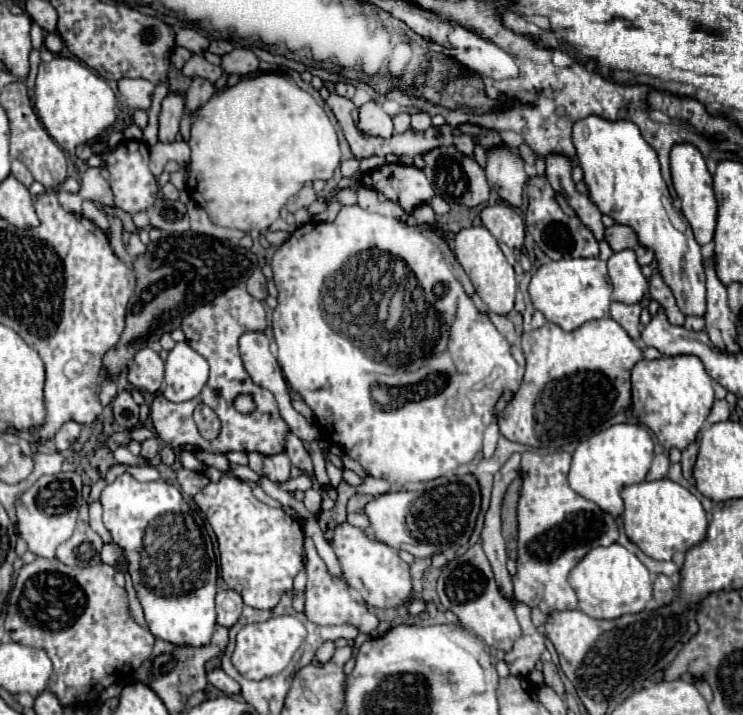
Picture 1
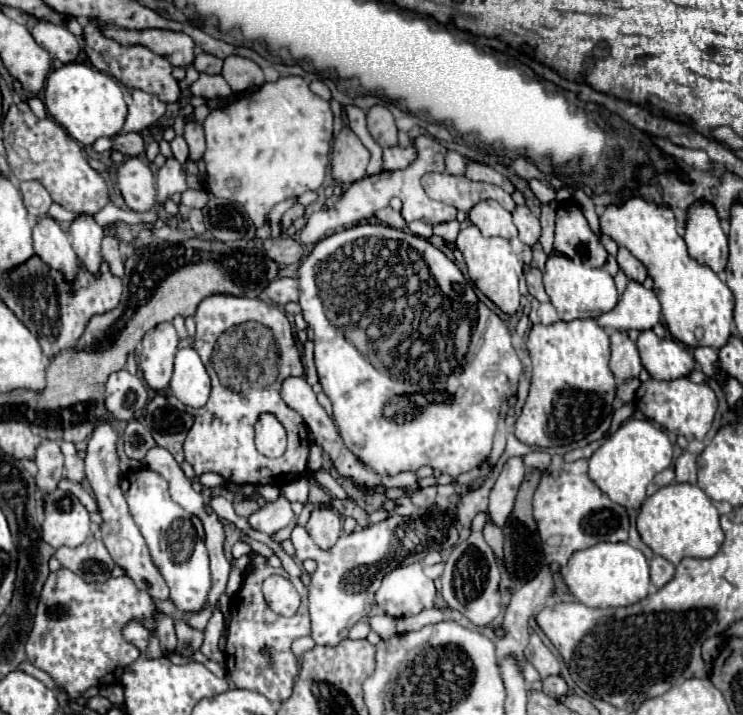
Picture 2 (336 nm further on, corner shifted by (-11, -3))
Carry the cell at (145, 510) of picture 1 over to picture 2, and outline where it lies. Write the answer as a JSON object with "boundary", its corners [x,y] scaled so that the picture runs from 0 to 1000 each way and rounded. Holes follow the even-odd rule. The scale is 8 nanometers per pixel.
{"boundary":[[[187,656],[176,664],[179,667],[174,670],[176,678],[168,690],[168,698],[176,723],[198,759],[206,790],[214,796],[230,824],[230,841],[249,857],[271,855],[284,824],[284,801],[279,768],[265,768],[268,751],[260,734],[260,723],[230,701],[230,695],[225,692],[225,676],[219,676],[214,664],[201,656]]]}

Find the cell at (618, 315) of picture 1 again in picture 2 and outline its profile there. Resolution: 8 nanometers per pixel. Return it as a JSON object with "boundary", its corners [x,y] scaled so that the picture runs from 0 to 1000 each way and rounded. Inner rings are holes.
{"boundary":[[[825,463],[822,466],[822,502],[820,516],[825,519],[830,533],[844,533],[860,527],[865,510],[855,485],[855,477],[849,477],[841,466]]]}

